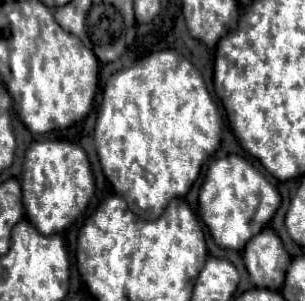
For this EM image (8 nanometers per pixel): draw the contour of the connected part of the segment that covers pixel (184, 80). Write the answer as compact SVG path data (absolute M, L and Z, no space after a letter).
M164 49L155 51L145 55L137 60L137 62L126 70L118 70L110 76L110 80L106 82L104 86L104 98L102 98L102 104L100 104L100 110L98 110L98 118L96 118L96 130L94 130L94 144L96 144L96 152L100 156L100 164L102 164L102 170L104 170L104 176L110 180L114 192L118 196L122 196L128 204L130 204L130 210L138 216L138 218L144 218L144 220L156 220L166 204L172 200L172 198L178 198L178 194L188 194L190 186L194 184L194 180L198 178L200 174L200 168L206 163L206 156L210 156L216 146L220 146L220 132L222 126L222 118L219 112L216 102L212 100L212 96L208 94L206 90L206 84L202 80L202 74L192 66L192 62L188 62L182 54L178 54L176 50Z

